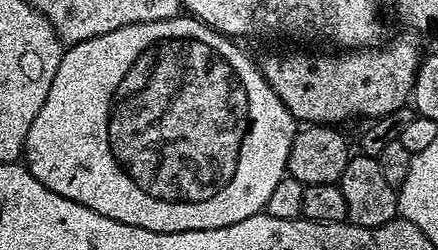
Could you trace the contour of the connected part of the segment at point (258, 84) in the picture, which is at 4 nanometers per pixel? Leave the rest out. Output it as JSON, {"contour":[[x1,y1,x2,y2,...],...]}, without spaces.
{"contour":[[192,16,127,24,123,28,115,28,115,32,72,43,62,53,59,68,55,68,55,80,51,80,51,88,47,91,47,100,43,100,43,108,39,108,39,116,31,120,31,129,25,137,23,165,29,169,31,176,35,176,35,180,39,180,39,184,51,188,51,192,67,200,75,200,75,204,83,204,83,208,91,208,91,212,99,212,99,216,107,216,107,220,119,220,119,224,131,224,151,232,174,234,227,228,231,224,239,224,239,220,262,213,272,190,278,186,279,180,287,177,291,144,299,123,291,116,283,100,279,100,271,84,267,84,258,63,252,62,237,46,240,45,229,35,211,29,206,22]]}

